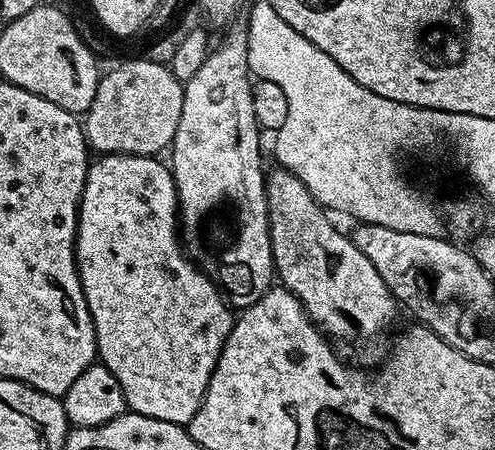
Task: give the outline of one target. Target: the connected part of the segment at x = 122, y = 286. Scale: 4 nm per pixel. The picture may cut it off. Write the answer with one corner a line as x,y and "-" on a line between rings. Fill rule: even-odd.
106,153
92,162
85,176
85,186
81,196
81,206
77,212
77,274
83,287
83,295
87,299
89,314
93,320
93,330
97,340
97,356
100,364
105,365
119,379
119,387
123,387
126,406
139,415
147,415
151,419
163,419
167,423
188,426
189,421
199,411
202,399
205,398
207,383
215,371
215,363
225,345
227,335
235,320
234,310
220,289
213,284
208,275
201,272
189,260
182,242
179,240
179,206
177,188
173,182
173,170
156,156
140,157
134,153

